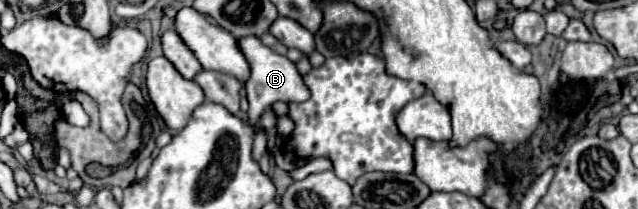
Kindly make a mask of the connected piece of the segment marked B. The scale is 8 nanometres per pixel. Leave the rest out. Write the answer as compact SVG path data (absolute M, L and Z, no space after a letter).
M243 36L243 38L237 40L237 44L239 44L239 50L243 52L245 60L249 62L249 68L251 68L247 84L245 84L247 100L249 100L247 116L249 116L249 124L251 126L257 122L261 112L265 108L269 108L277 100L283 100L283 102L303 102L303 100L309 98L309 90L305 88L305 84L301 80L301 74L297 72L295 64L287 56L281 56L281 54L273 52L257 36Z

